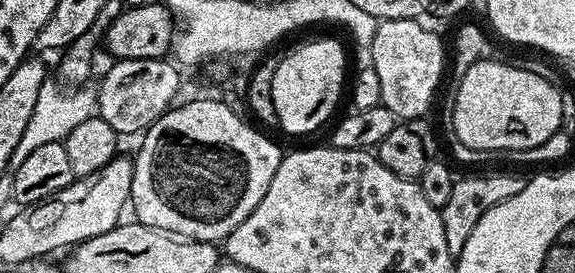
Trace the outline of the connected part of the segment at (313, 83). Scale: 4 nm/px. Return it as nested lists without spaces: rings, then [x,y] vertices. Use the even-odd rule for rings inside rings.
[[[323,37],[308,45],[299,45],[288,57],[279,57],[279,66],[273,75],[273,107],[277,111],[278,128],[287,133],[311,133],[319,129],[327,120],[332,120],[331,112],[339,105],[339,96],[344,96],[343,80],[347,77],[347,53],[339,41]]]

